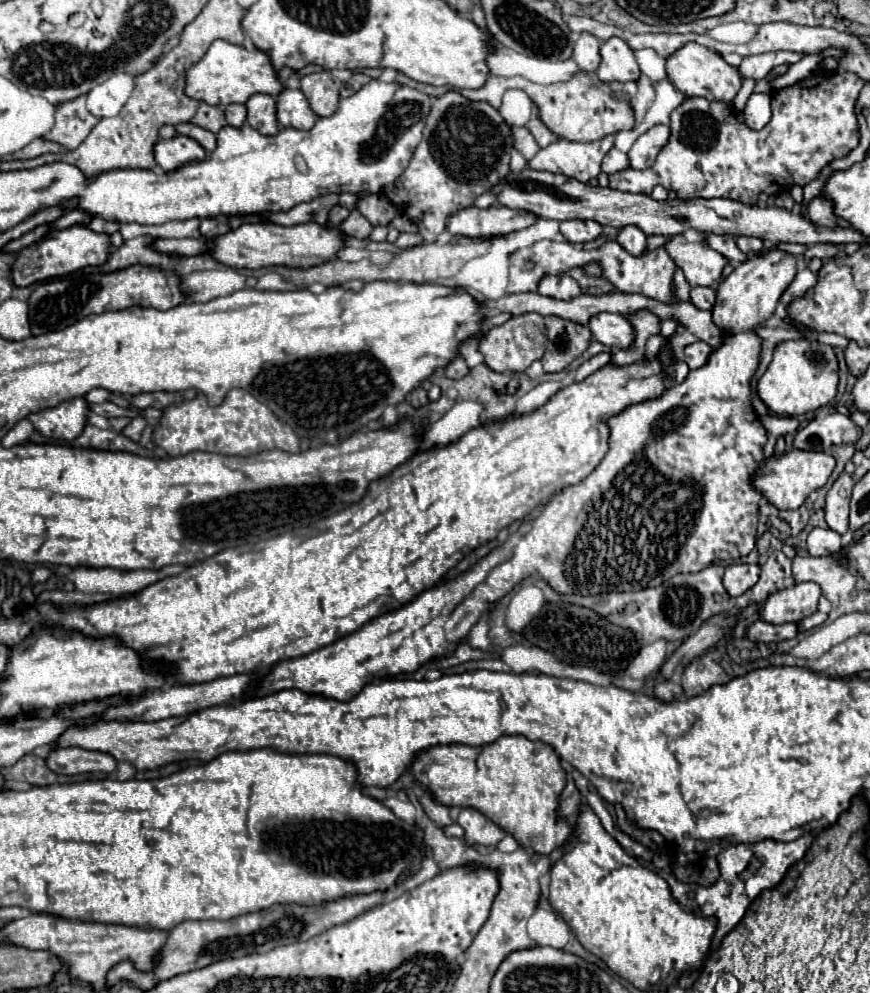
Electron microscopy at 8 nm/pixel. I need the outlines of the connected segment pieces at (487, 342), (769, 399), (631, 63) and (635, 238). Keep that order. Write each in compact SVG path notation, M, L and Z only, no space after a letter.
M524 313L518 317L510 317L506 323L484 331L480 339L480 353L484 355L484 363L498 373L526 371L534 359L542 359L544 351L546 351L546 329L544 329L544 317L538 313Z
M814 337L784 341L774 349L772 363L758 381L758 397L776 415L802 415L816 411L836 397L838 387L838 363L834 349L818 343Z
M612 37L600 47L600 67L596 71L598 79L604 83L610 81L636 81L640 77L640 69L634 59L634 51L618 37Z
M638 227L620 229L616 241L632 255L640 255L646 249L646 235Z

